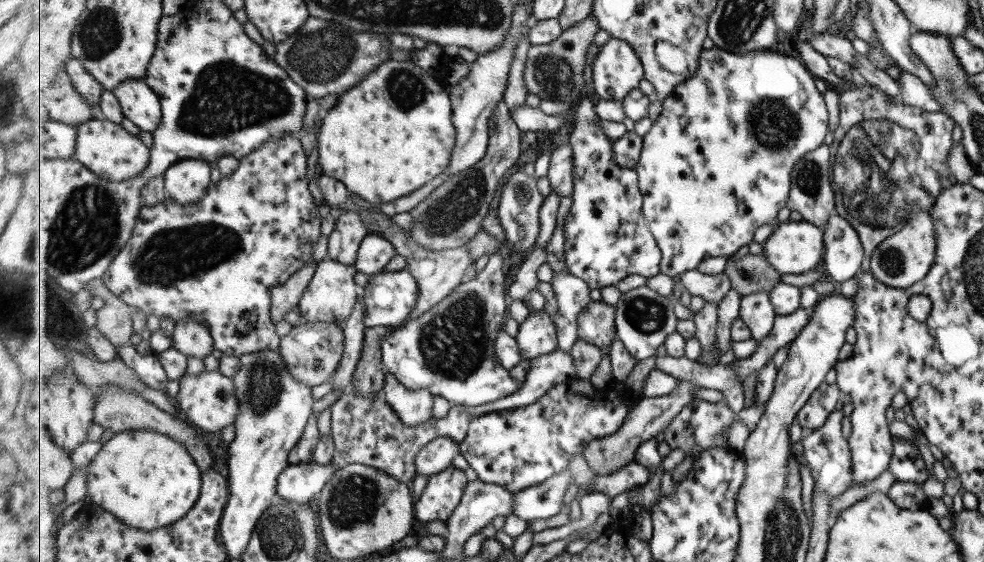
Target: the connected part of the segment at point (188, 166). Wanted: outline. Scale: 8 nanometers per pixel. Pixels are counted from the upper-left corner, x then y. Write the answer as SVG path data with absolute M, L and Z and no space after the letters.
M199 158L172 165L163 175L167 195L185 206L199 202L210 189L212 166Z

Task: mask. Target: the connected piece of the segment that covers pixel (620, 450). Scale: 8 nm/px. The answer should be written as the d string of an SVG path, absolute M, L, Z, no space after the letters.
M683 381L677 385L678 389L657 398L640 398L638 404L632 408L621 429L611 436L594 439L584 448L587 464L599 476L609 476L619 472L623 466L634 461L641 443L654 439L659 432L665 432L669 424L681 414L684 408L694 399L694 392L698 386L693 381Z

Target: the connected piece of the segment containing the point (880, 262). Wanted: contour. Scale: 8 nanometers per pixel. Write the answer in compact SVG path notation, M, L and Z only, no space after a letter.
M911 204L908 219L896 229L893 235L884 238L870 254L869 273L877 282L895 289L905 289L920 282L927 275L929 267L934 264L935 237L934 226L929 209L920 210Z

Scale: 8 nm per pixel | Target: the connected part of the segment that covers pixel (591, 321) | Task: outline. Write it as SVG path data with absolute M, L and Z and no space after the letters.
M602 301L592 302L579 316L578 340L607 349L616 339L616 306Z

